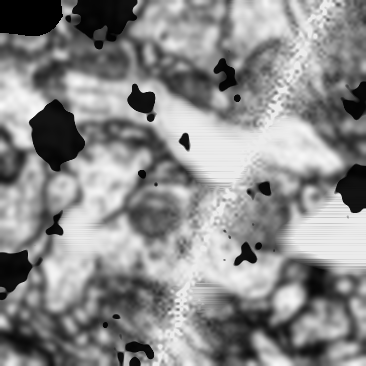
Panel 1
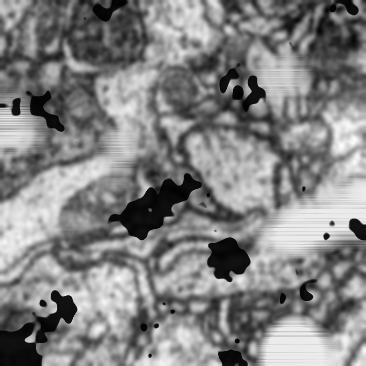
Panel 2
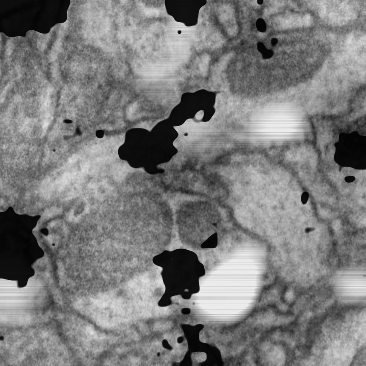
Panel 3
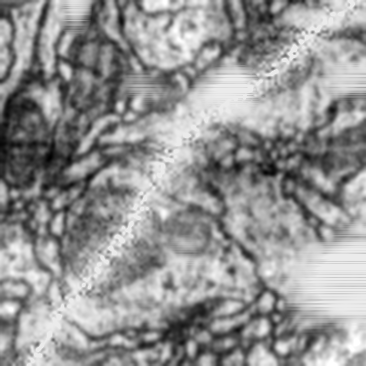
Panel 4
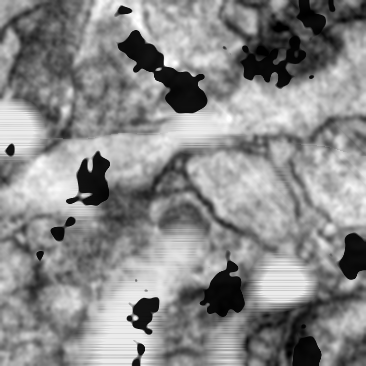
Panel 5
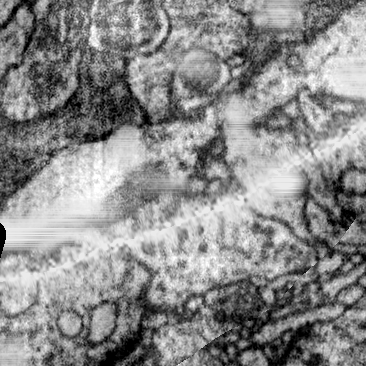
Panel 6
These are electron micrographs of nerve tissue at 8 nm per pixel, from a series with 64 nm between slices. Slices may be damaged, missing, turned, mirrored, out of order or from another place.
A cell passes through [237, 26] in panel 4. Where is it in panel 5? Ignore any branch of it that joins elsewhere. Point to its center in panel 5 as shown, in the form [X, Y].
[245, 18]

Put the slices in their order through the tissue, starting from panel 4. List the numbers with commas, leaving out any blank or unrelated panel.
4, 3, 1, 5, 6, 2

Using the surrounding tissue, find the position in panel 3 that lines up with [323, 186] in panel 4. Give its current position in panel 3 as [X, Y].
[332, 177]

